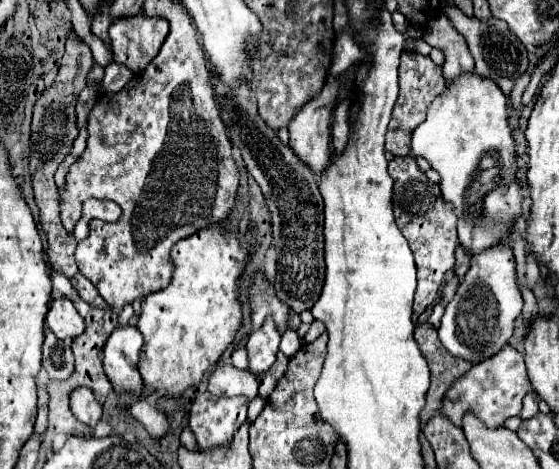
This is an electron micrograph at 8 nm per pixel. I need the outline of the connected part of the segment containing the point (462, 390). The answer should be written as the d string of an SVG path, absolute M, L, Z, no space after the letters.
M505 345L497 357L489 357L489 361L481 361L481 365L471 367L471 371L461 377L457 385L451 385L449 393L445 393L443 411L455 425L461 425L461 417L467 413L467 409L473 409L485 425L501 427L507 417L513 417L521 411L523 397L529 391L533 391L533 387L527 377L523 355L511 345Z

